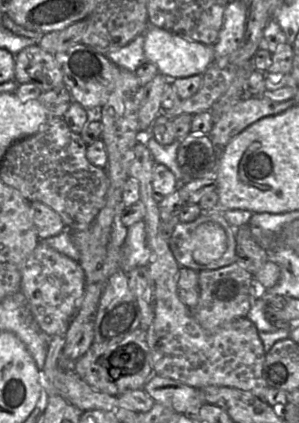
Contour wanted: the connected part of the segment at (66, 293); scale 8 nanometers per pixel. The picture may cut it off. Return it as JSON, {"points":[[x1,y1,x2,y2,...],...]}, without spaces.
{"points":[[40,241,21,273,21,291,39,329,47,336,54,336,65,329,77,310,86,285,84,271,78,262]]}

